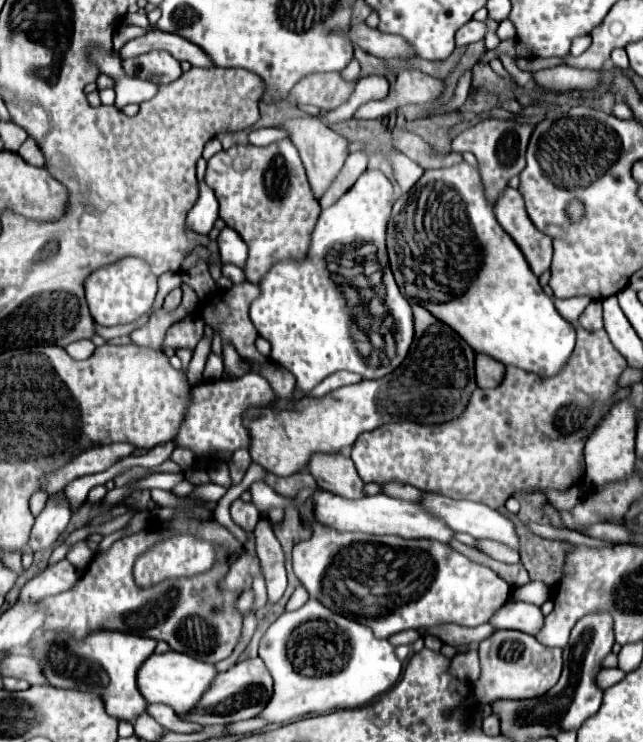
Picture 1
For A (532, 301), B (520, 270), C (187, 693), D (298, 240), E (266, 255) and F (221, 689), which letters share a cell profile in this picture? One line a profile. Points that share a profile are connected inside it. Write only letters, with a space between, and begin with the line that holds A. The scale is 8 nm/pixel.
A B
C
D E
F

